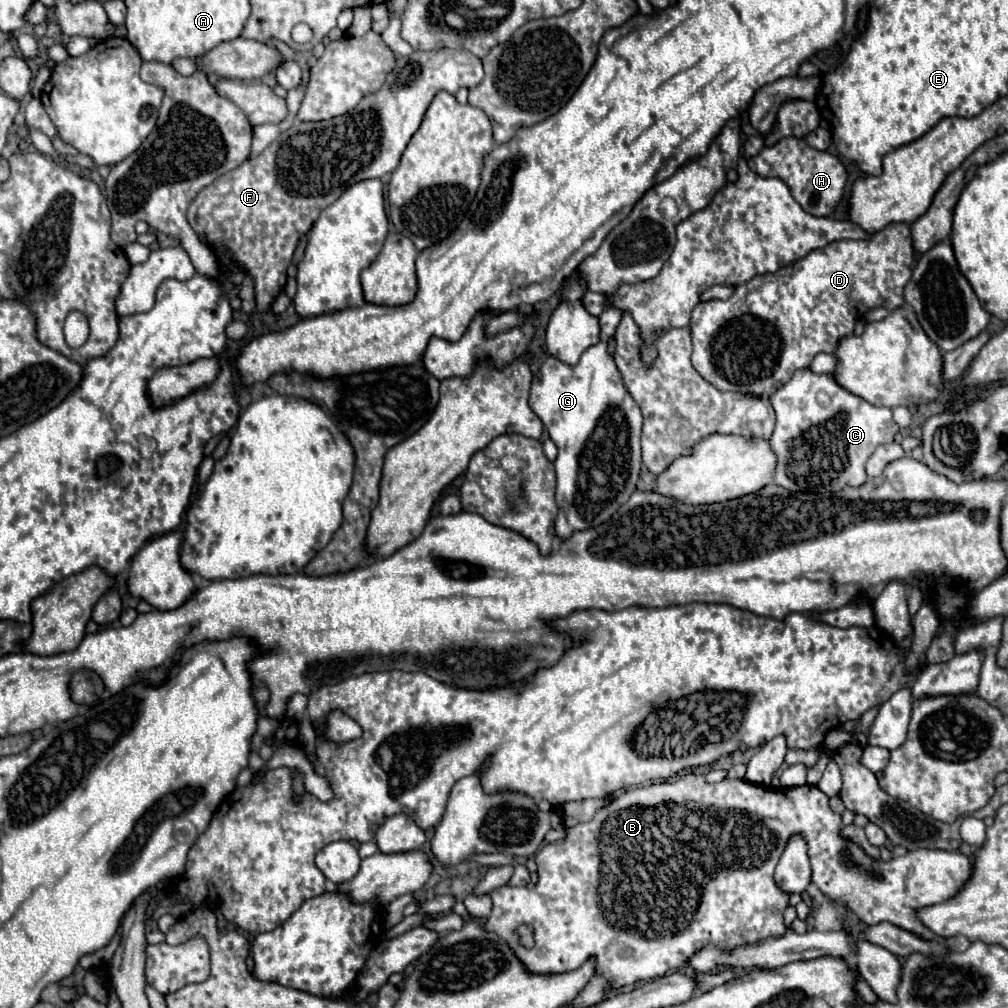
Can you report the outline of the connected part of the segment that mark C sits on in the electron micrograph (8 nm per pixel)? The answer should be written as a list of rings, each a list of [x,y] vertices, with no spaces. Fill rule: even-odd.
[[[808,368],[794,372],[792,380],[778,388],[770,402],[776,412],[776,428],[770,438],[770,446],[778,458],[774,480],[790,492],[836,492],[844,486],[862,486],[868,480],[868,458],[880,444],[892,442],[898,432],[890,408],[874,406],[864,398],[844,390],[832,374],[814,374]]]

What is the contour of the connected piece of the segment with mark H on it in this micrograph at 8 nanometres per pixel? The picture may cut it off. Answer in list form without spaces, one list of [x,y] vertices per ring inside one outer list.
[[[794,136],[782,138],[770,148],[764,146],[756,156],[748,158],[748,166],[760,176],[782,178],[788,184],[796,202],[812,216],[828,216],[834,210],[844,194],[844,184],[848,178],[842,162],[836,156],[810,148],[808,144],[804,144],[802,138]]]

